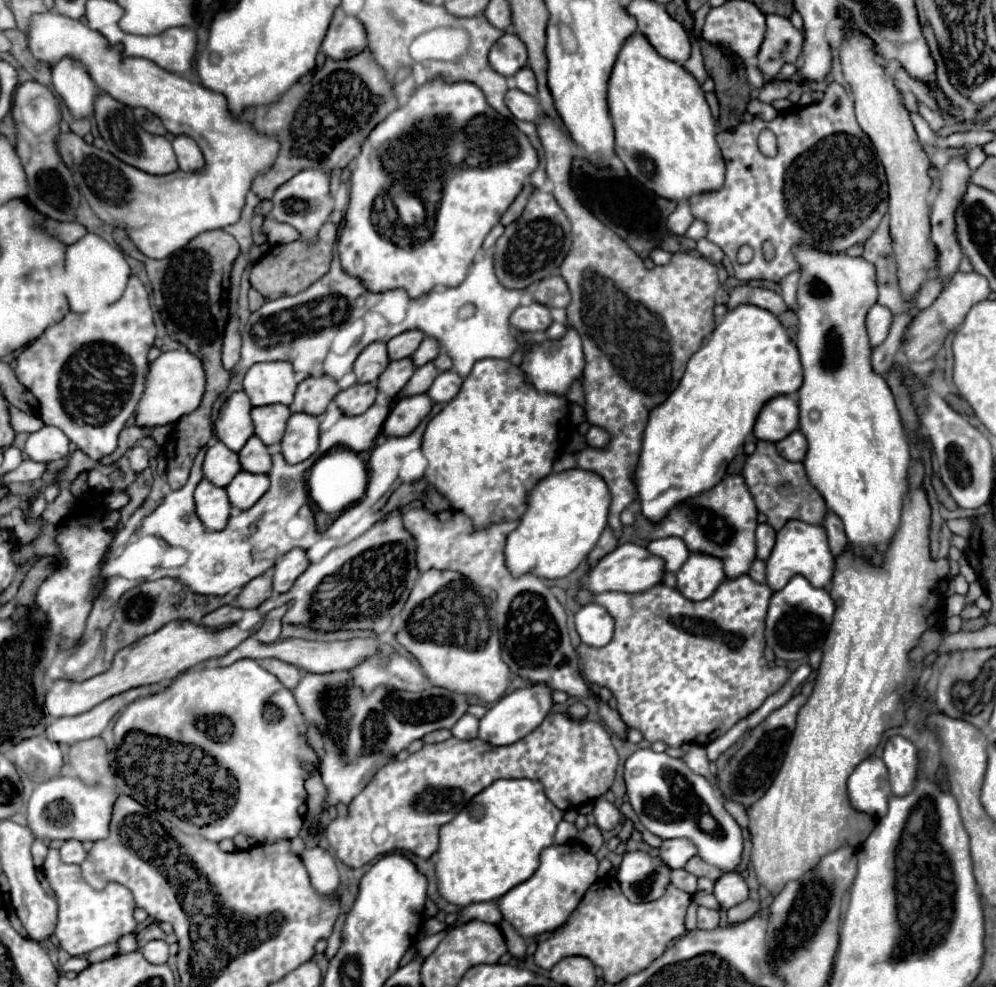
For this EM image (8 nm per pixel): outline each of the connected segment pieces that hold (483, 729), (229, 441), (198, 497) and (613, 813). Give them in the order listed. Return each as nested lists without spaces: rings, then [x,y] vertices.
[[[531,684],[527,688],[521,688],[521,690],[515,690],[507,696],[503,696],[481,718],[479,738],[493,744],[493,746],[507,746],[507,744],[513,744],[513,742],[521,740],[523,736],[533,732],[543,722],[543,718],[551,712],[551,708],[553,708],[551,694],[553,694],[553,690],[547,684]]]
[[[233,392],[217,420],[215,420],[215,438],[221,440],[229,450],[239,452],[245,442],[253,436],[253,424],[249,424],[249,412],[251,412],[251,404],[249,404],[249,396],[245,396],[245,392]]]
[[[203,478],[195,488],[195,510],[205,530],[223,530],[227,526],[231,510],[225,488],[217,488]]]
[[[603,796],[597,800],[593,816],[599,830],[613,830],[619,824],[619,810],[615,808],[615,804],[607,802]]]

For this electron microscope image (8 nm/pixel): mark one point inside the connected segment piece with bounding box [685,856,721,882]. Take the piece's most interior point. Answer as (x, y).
(696, 866)

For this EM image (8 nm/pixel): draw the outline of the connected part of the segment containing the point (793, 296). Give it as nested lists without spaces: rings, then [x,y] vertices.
[[[791,272],[783,280],[779,280],[779,286],[781,286],[781,296],[785,304],[791,310],[797,310],[797,272]]]

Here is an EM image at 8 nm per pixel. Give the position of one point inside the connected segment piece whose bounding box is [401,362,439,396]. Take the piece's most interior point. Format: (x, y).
(423, 378)

